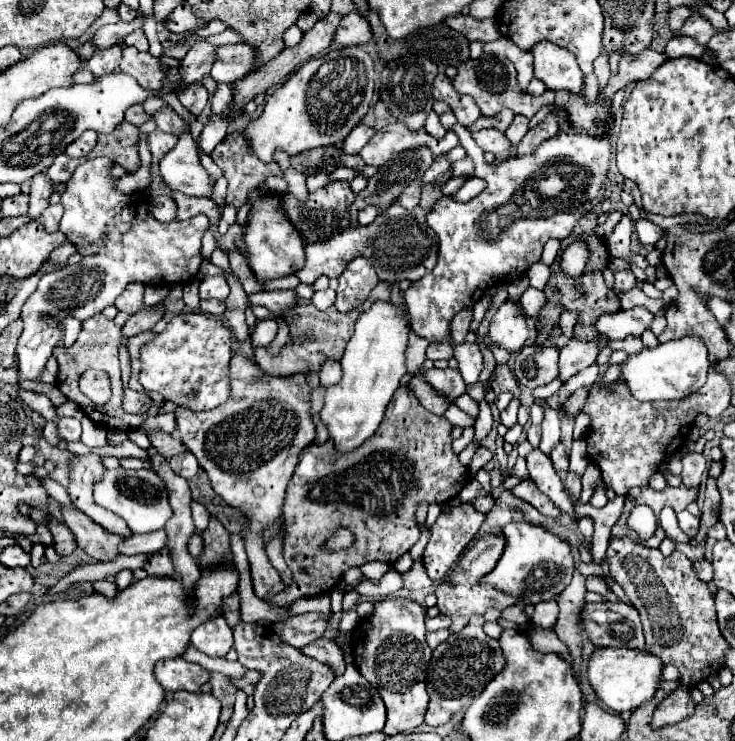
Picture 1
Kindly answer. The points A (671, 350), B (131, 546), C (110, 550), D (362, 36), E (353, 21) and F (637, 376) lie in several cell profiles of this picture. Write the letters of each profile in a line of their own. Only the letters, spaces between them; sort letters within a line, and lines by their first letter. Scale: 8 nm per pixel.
A F
B
C
D E

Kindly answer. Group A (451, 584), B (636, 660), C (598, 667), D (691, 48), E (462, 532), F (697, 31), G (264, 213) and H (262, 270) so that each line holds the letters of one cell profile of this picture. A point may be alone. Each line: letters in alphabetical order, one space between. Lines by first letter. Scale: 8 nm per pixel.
A
B C
D
E
F
G H

